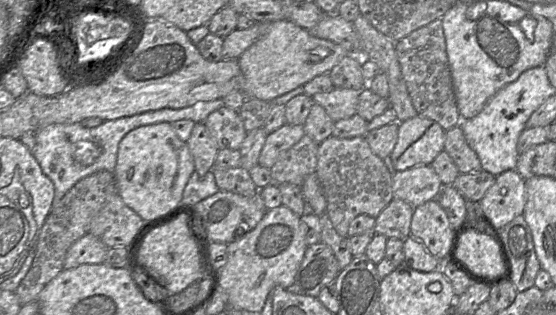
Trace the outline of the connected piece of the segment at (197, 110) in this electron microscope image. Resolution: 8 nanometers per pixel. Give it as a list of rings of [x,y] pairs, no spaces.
[[[222,99],[197,102],[192,106],[171,109],[164,108],[148,111],[133,116],[103,121],[97,127],[86,128],[81,123],[52,124],[35,132],[36,144],[32,154],[40,165],[43,173],[54,184],[54,200],[57,205],[60,199],[81,179],[106,170],[113,172],[116,165],[119,143],[131,130],[150,124],[161,122],[174,123],[178,120],[188,119],[195,123],[204,123],[213,111],[225,106]]]

